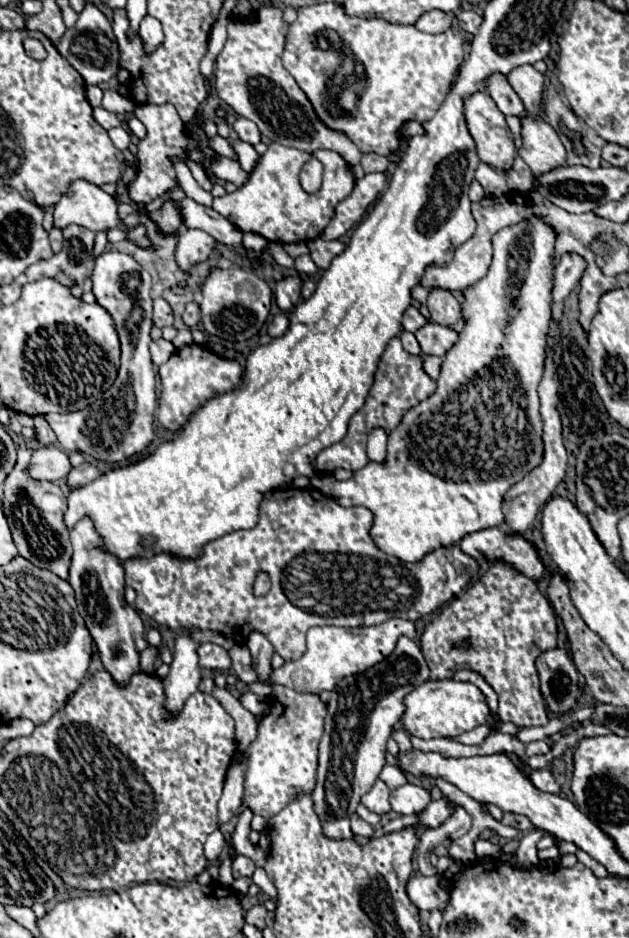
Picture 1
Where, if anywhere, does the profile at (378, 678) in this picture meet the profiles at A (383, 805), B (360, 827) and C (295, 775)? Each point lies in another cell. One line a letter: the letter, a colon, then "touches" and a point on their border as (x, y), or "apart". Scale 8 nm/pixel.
A: touches (369, 789)
B: touches (350, 824)
C: touches (318, 748)

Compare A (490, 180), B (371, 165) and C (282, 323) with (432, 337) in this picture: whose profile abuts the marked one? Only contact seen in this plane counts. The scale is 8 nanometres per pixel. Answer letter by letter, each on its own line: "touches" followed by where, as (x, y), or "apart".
A: apart
B: apart
C: apart

